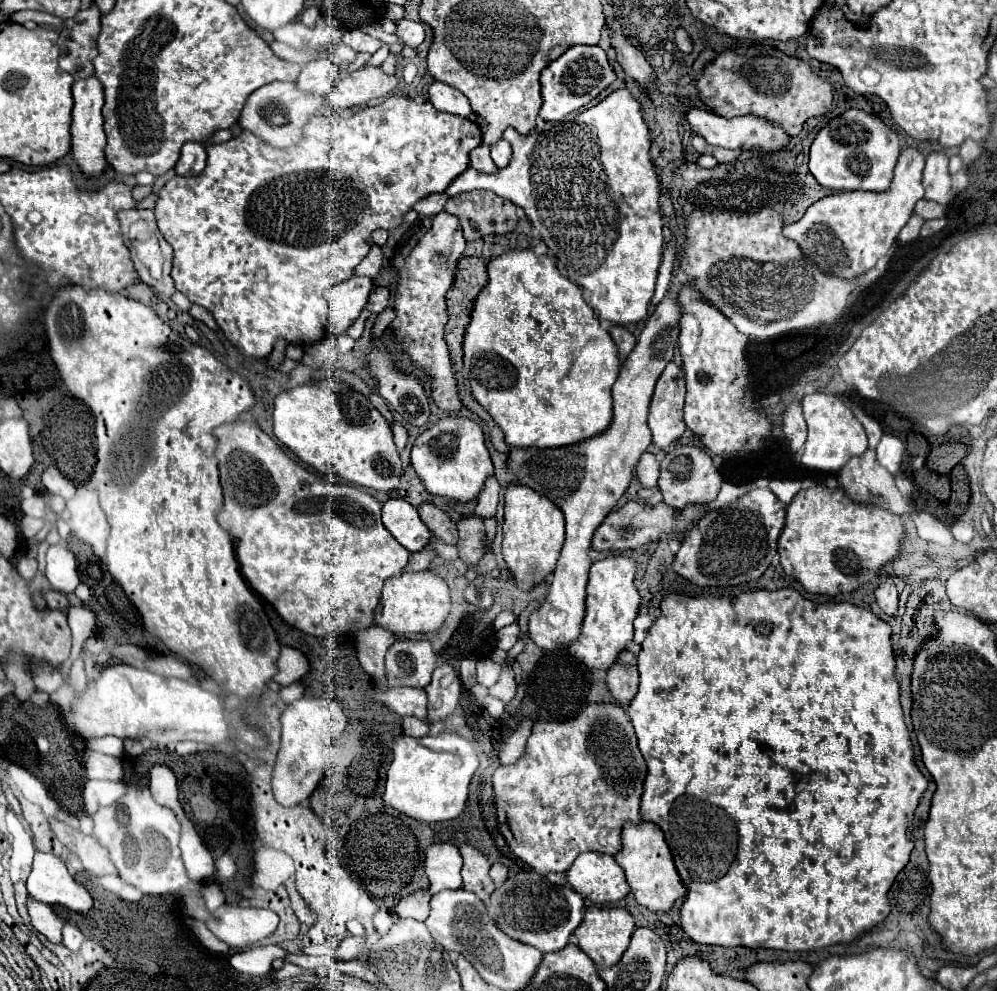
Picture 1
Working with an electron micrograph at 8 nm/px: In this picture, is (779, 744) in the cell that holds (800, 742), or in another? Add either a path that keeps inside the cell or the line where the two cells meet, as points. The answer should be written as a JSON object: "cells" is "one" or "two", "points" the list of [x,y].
{"cells":"one","points":[[789,744]]}

